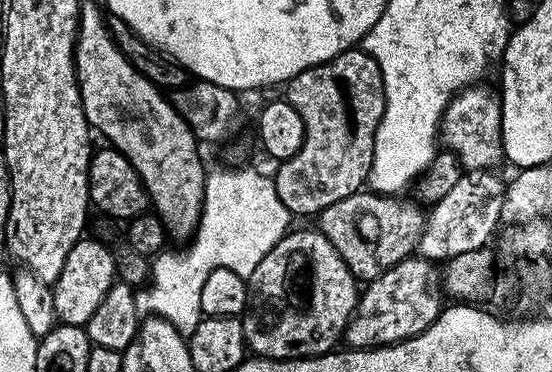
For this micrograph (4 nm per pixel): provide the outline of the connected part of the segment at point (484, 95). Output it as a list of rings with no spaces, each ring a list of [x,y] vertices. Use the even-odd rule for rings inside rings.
[[[473,85],[457,91],[440,119],[439,138],[465,172],[496,169],[505,162],[500,97],[495,90],[484,86]]]

